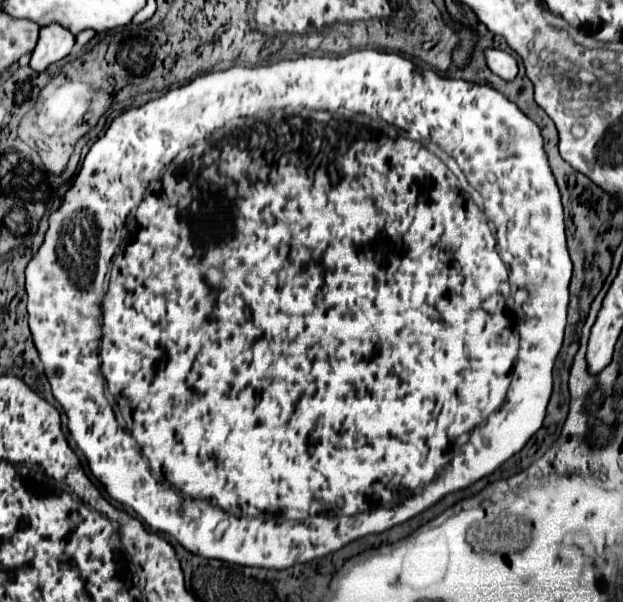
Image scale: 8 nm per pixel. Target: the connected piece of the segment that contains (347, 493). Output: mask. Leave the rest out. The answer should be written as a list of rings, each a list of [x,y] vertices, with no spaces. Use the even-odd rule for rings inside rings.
[[[357,50],[337,58],[301,56],[295,60],[281,60],[269,66],[233,66],[221,72],[203,74],[181,88],[173,88],[167,94],[155,100],[149,100],[147,104],[139,108],[131,108],[119,114],[117,118],[113,118],[107,132],[89,148],[81,164],[81,170],[77,172],[69,190],[65,192],[61,208],[49,216],[49,230],[45,234],[43,244],[27,264],[27,294],[29,294],[27,310],[29,310],[29,328],[33,334],[33,342],[45,366],[45,374],[51,384],[53,396],[67,414],[67,420],[69,420],[67,426],[75,444],[85,454],[93,476],[105,486],[109,496],[115,502],[123,504],[125,508],[133,508],[137,517],[140,517],[152,532],[173,536],[185,550],[193,554],[199,554],[203,558],[223,558],[225,562],[231,562],[231,564],[283,570],[299,562],[309,562],[313,558],[327,556],[343,548],[351,540],[363,538],[367,534],[379,534],[397,524],[403,524],[405,520],[421,514],[423,510],[439,502],[445,494],[463,490],[473,482],[481,480],[483,476],[489,476],[527,444],[527,440],[541,428],[545,418],[545,408],[551,396],[553,366],[561,350],[565,324],[567,324],[571,272],[573,272],[573,264],[567,252],[565,214],[563,214],[561,194],[547,162],[539,126],[531,118],[527,118],[517,104],[513,104],[501,92],[497,92],[487,84],[441,78],[433,70],[417,68],[411,60],[395,52]],[[207,138],[219,138],[219,158],[207,158],[207,150],[197,150],[197,146],[207,146]],[[423,144],[425,146],[437,144],[445,152],[429,152]],[[473,202],[480,202],[481,210]],[[331,272],[335,272],[335,300],[331,300]],[[99,346],[101,346],[101,352],[117,352],[117,374],[113,372],[103,376]],[[104,378],[107,390],[115,400],[113,406],[105,396]],[[321,514],[327,514],[329,518],[339,518],[339,520],[319,520]],[[219,524],[225,524],[227,528],[219,532]]]

